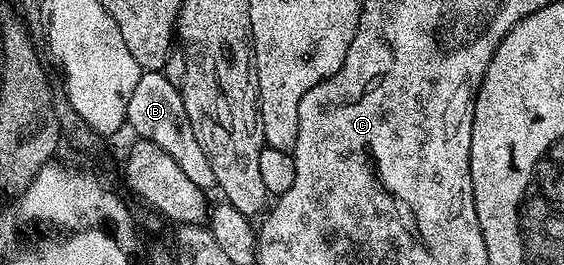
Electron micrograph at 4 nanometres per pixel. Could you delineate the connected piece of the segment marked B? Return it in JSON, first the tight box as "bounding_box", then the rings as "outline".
{"bounding_box":[125,72,216,191],"outline":[[[142,72],[139,84],[135,85],[135,90],[131,93],[125,116],[128,128],[132,128],[138,138],[160,147],[195,185],[204,191],[216,186],[214,170],[198,139],[194,137],[194,131],[190,129],[190,118],[187,117],[180,88],[169,83],[162,72]]]}

